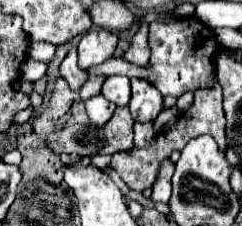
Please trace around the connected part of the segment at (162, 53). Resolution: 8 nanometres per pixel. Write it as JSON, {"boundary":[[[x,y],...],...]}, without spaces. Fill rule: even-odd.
{"boundary":[[[180,18],[178,22],[170,22],[170,24],[164,24],[160,20],[152,22],[148,28],[148,46],[152,52],[148,68],[134,66],[124,58],[110,58],[98,66],[88,68],[88,74],[94,74],[94,76],[120,74],[128,78],[134,78],[134,76],[146,78],[160,90],[162,96],[180,96],[188,90],[194,92],[198,86],[212,86],[210,72],[214,68],[214,58],[210,60],[210,56],[216,56],[218,42],[212,30],[198,18]]]}

